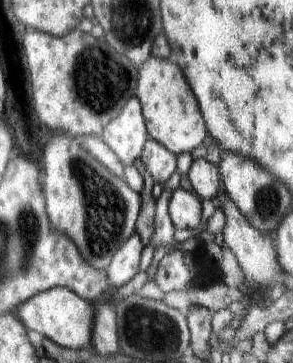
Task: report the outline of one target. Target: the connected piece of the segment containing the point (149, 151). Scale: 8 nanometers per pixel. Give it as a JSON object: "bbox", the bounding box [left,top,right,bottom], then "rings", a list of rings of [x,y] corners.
{"bbox":[139,138,177,185],"rings":[[[148,138],[139,157],[155,182],[164,185],[176,172],[177,155],[154,139]]]}

